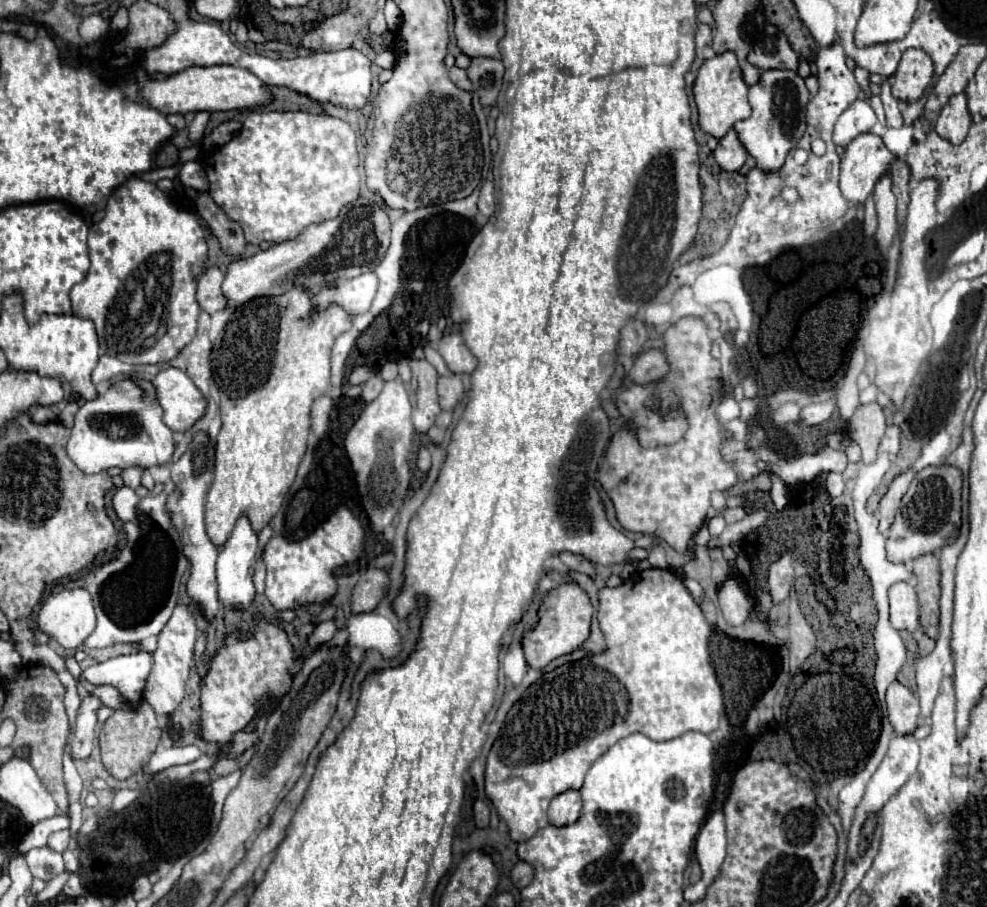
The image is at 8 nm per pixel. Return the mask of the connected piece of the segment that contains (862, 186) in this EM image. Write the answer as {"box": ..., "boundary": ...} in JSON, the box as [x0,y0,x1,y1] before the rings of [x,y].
{"box":[839,133,897,203],"boundary":[[[863,133],[857,139],[853,139],[847,145],[845,155],[841,159],[841,181],[839,181],[839,187],[843,191],[843,197],[847,201],[851,201],[851,203],[863,203],[867,199],[867,195],[875,189],[877,181],[891,171],[891,165],[895,163],[895,159],[897,159],[897,155],[891,153],[885,147],[885,143],[883,143],[883,139],[879,135]]]}

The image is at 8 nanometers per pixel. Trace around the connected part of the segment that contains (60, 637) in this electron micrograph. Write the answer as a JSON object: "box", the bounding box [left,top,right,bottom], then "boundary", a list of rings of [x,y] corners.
{"box":[39,589,97,649],"boundary":[[[65,589],[51,595],[39,611],[39,629],[63,647],[77,649],[95,631],[97,617],[87,589]]]}

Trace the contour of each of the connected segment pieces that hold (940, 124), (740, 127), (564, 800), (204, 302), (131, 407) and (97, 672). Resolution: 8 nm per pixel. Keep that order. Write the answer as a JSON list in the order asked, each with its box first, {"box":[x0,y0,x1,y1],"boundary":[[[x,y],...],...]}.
[{"box":[935,93,971,145],"boundary":[[[957,93],[949,99],[949,103],[941,109],[937,121],[935,121],[935,131],[951,141],[953,145],[959,145],[971,127],[971,115],[967,107],[967,95]]]},{"box":[735,71,809,171],"boundary":[[[761,71],[759,81],[749,87],[749,103],[753,107],[751,117],[735,123],[741,143],[745,145],[745,149],[749,149],[749,155],[755,157],[757,167],[767,171],[779,169],[787,153],[805,133],[805,107],[809,103],[805,81],[797,75],[797,71]]]},{"box":[549,791,581,827],"boundary":[[[565,791],[557,795],[549,805],[549,823],[555,827],[573,825],[581,815],[581,795],[579,791]]]},{"box":[197,267,227,315],"boundary":[[[209,267],[197,281],[197,301],[209,315],[223,311],[227,307],[227,297],[221,291],[225,273],[219,267]]]},{"box":[67,379,177,473],"boundary":[[[123,379],[123,381],[111,383],[105,393],[101,393],[95,401],[87,401],[77,411],[73,433],[67,443],[67,453],[81,471],[99,473],[99,471],[111,469],[111,467],[127,469],[127,467],[155,467],[155,465],[169,463],[175,453],[175,447],[177,445],[175,445],[173,431],[165,425],[163,411],[157,405],[157,401],[153,397],[145,397],[145,393],[141,393],[141,389],[137,389],[137,385],[133,381]]]},{"box":[83,653,151,703],"boundary":[[[135,653],[97,663],[83,669],[83,677],[93,685],[113,685],[119,689],[125,701],[139,703],[143,697],[143,687],[151,671],[151,655]]]}]

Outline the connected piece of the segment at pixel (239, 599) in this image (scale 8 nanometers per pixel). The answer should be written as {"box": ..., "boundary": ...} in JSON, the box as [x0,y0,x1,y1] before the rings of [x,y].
{"box":[217,515,259,607],"boundary":[[[241,515],[235,523],[235,529],[231,531],[231,537],[227,543],[219,549],[217,559],[217,583],[219,583],[219,599],[227,607],[249,607],[255,597],[255,585],[253,585],[253,573],[257,563],[257,551],[259,551],[259,539],[257,531],[251,527],[249,517]]]}

